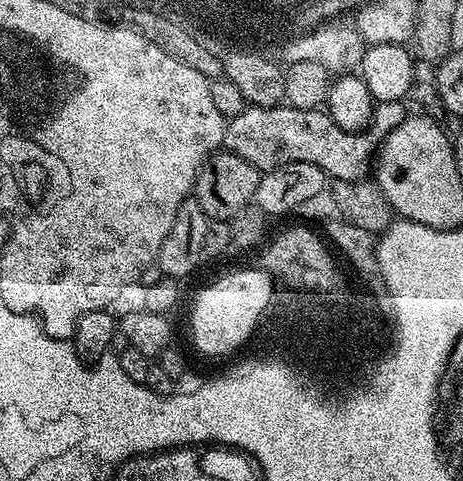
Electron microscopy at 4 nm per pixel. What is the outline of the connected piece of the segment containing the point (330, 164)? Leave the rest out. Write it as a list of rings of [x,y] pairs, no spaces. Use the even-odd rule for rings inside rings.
[[[404,100],[377,103],[372,110],[370,131],[359,132],[342,130],[342,126],[338,126],[338,122],[334,122],[327,111],[320,108],[293,108],[287,102],[279,102],[272,107],[246,106],[225,123],[223,147],[238,158],[245,159],[261,173],[294,162],[310,162],[333,181],[354,182],[369,175],[378,142],[384,140],[390,130],[397,128],[403,120],[408,119],[410,112],[404,106]]]

